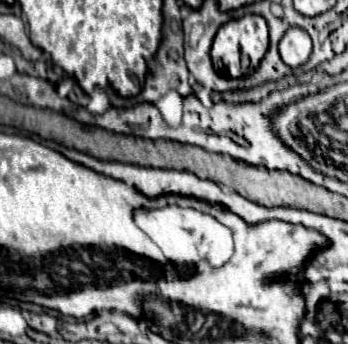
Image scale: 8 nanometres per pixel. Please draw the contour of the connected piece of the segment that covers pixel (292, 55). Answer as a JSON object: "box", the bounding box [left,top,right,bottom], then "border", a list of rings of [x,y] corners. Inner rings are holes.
{"box":[279,27,311,67],"border":[[[289,27],[279,41],[279,53],[289,67],[299,67],[309,59],[311,37],[301,27]]]}

